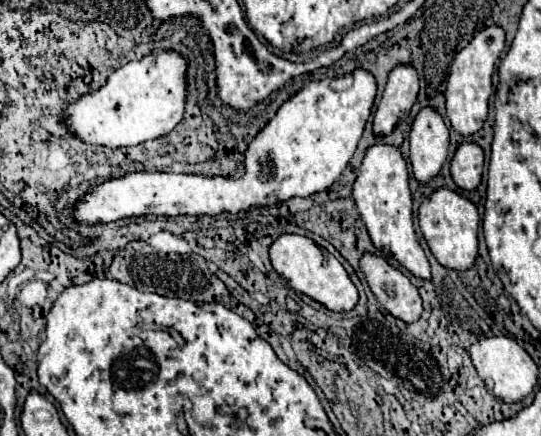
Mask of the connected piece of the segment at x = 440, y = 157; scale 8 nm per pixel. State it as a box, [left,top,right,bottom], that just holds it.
[410,107,448,185]

